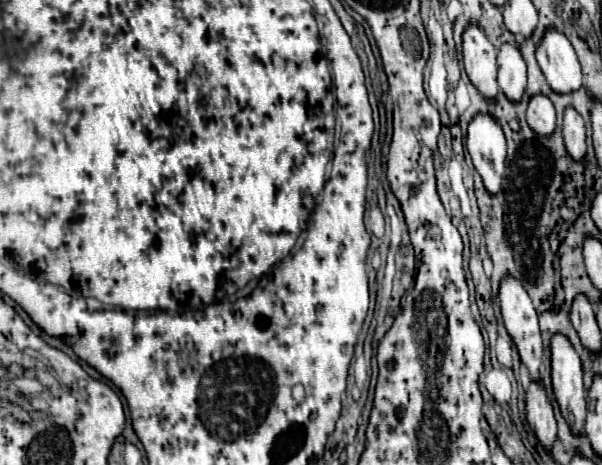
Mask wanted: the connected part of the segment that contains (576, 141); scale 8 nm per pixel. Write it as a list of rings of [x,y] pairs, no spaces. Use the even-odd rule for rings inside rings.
[[[568,107],[564,111],[562,135],[564,135],[564,143],[568,147],[568,153],[574,159],[582,159],[584,151],[586,151],[586,125],[584,125],[582,115],[572,107]]]

